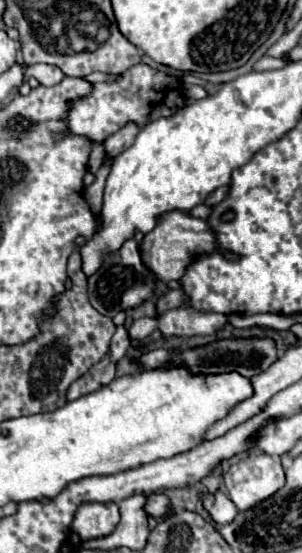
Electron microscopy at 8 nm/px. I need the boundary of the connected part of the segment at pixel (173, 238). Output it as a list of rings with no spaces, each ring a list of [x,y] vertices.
[[[168,212],[164,214],[156,228],[144,236],[144,242],[140,244],[142,248],[142,258],[144,264],[164,282],[170,280],[178,280],[186,274],[188,266],[202,254],[214,254],[220,252],[220,246],[216,242],[216,234],[214,230],[208,226],[206,220],[200,218],[192,218],[184,212]]]

